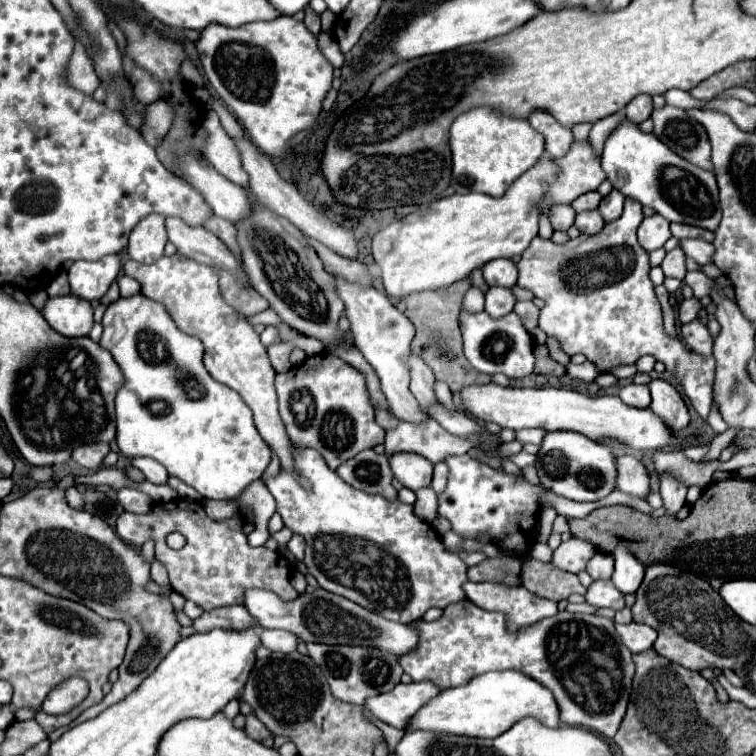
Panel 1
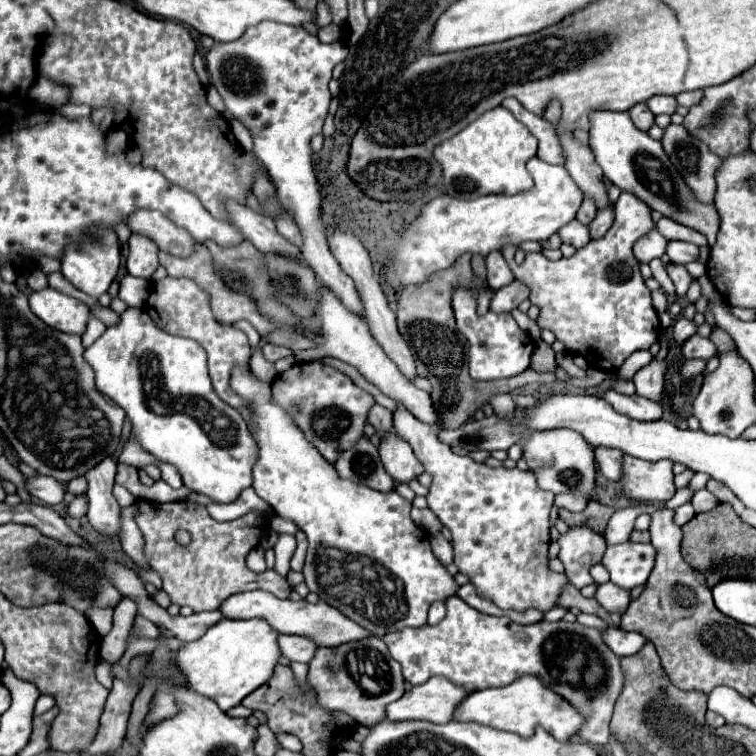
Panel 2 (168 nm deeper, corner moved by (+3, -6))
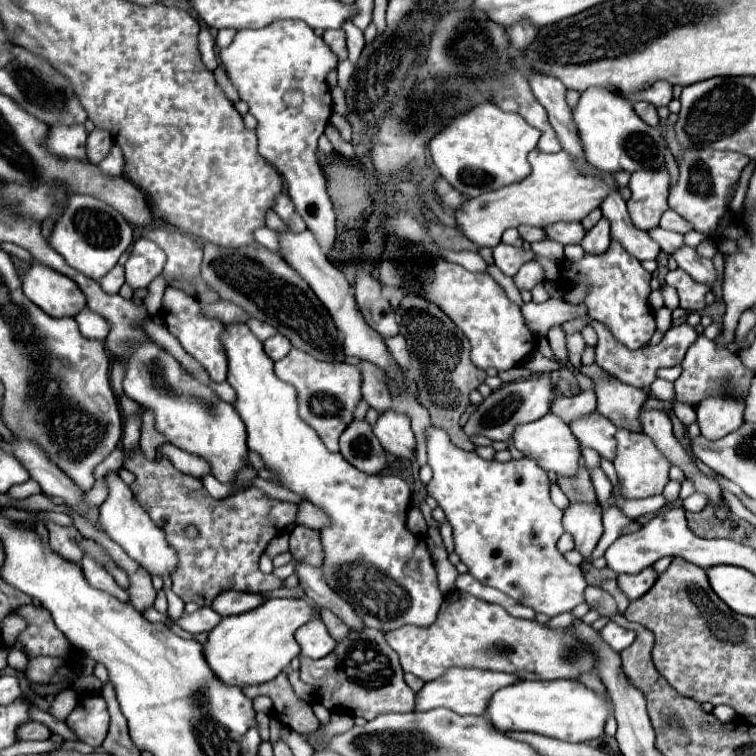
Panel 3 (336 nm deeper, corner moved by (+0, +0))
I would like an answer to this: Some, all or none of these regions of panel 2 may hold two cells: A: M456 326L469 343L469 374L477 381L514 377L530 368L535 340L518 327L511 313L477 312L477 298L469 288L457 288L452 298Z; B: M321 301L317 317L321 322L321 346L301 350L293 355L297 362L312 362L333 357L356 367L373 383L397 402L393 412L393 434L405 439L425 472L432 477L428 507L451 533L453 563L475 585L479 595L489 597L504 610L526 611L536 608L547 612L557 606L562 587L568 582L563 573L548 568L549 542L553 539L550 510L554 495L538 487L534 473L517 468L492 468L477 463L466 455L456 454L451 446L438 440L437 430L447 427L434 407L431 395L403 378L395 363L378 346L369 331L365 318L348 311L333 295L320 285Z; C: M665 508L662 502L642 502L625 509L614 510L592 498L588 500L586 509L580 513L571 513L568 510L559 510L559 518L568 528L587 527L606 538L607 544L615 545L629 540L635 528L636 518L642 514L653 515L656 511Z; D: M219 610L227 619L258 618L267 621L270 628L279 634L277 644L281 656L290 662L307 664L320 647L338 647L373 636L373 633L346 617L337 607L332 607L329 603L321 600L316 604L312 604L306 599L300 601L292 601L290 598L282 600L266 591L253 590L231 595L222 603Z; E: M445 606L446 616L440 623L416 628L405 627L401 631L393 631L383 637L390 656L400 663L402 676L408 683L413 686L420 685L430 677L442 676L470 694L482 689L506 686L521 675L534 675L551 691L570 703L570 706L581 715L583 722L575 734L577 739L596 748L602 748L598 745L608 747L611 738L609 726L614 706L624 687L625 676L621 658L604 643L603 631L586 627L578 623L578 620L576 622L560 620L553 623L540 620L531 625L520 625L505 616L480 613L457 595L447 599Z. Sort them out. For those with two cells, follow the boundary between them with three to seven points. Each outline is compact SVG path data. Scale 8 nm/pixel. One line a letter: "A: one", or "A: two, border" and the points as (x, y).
A: one
B: two, border (397, 402), (401, 402), (415, 416), (430, 424), (436, 430)
C: two, border (615, 511), (608, 520), (603, 535)
D: two, border (279, 634), (300, 634), (309, 638), (318, 647)
E: one

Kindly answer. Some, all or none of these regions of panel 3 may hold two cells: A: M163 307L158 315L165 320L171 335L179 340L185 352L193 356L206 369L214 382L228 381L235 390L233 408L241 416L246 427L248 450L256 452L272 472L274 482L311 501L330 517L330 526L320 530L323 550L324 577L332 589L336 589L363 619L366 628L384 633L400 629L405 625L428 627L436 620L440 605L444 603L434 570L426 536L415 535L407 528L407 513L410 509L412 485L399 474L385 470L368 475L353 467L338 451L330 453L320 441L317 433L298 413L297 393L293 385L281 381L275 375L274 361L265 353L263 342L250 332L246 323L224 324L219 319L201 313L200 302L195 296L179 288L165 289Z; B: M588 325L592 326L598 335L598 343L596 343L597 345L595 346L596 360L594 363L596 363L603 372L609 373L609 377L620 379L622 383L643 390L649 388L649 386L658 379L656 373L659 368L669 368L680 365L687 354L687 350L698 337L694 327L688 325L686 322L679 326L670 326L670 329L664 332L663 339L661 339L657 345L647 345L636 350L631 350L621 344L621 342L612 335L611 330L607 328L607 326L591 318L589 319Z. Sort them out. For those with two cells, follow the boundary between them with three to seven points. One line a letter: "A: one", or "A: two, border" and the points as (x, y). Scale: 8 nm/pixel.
A: two, border (225, 324), (220, 333), (219, 341), (227, 361), (226, 379)
B: one

